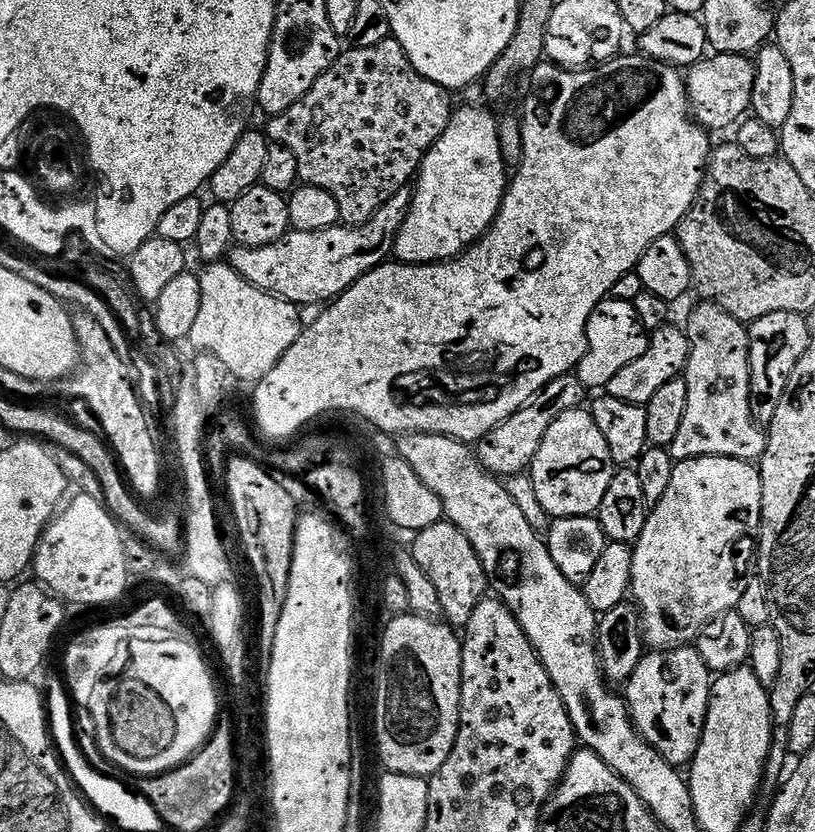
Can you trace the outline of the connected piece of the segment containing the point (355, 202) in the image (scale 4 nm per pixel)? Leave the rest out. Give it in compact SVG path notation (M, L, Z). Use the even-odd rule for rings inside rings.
M387 43L356 48L346 53L333 68L332 65L325 67L312 89L297 104L267 121L267 137L294 154L297 177L316 187L304 189L302 198L289 199L288 219L295 231L319 232L335 227L341 221L340 212L348 219L345 221L353 225L363 223L366 217L372 216L383 206L389 196L403 189L408 179L413 179L428 149L438 139L438 128L424 113L424 104L438 103L442 96L441 89L401 63L404 51L400 44Z

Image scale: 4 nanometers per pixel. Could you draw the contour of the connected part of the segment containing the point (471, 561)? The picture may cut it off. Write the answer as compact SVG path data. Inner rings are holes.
M441 522L423 528L415 533L415 537L420 539L420 543L411 543L410 555L419 556L422 568L427 568L426 574L434 582L440 599L439 611L448 615L446 620L449 625L467 625L478 603L476 579L481 579L482 569L480 559L476 557L476 551L470 546L466 534L462 534L462 530L458 530L453 524Z

